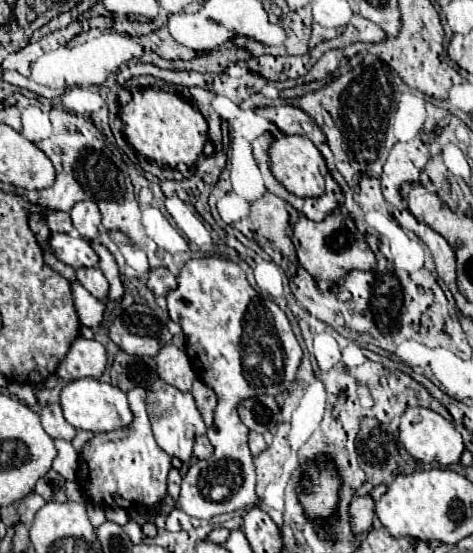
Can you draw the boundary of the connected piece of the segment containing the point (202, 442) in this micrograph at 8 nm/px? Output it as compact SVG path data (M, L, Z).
M198 436L194 442L194 456L196 458L210 458L212 456L212 444L206 436Z

